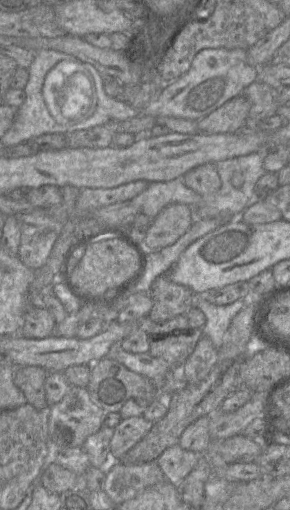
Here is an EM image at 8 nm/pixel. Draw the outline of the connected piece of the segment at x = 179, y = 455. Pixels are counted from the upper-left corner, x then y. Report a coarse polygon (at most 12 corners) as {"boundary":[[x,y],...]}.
{"boundary":[[180,445],[157,459],[167,481],[178,486],[200,454]]}

